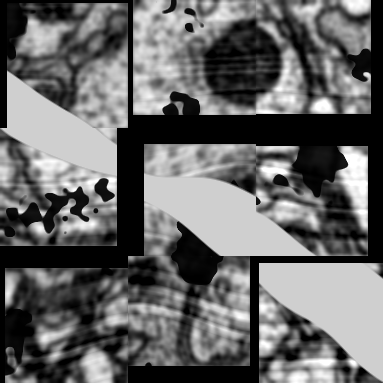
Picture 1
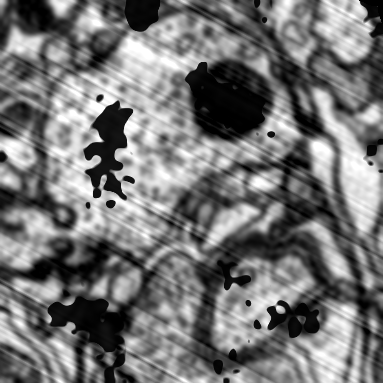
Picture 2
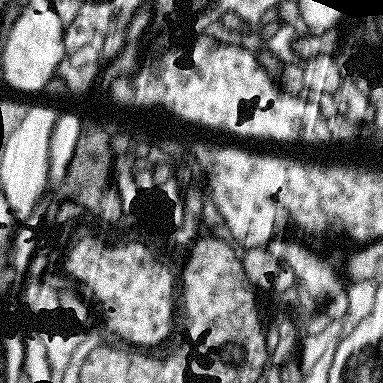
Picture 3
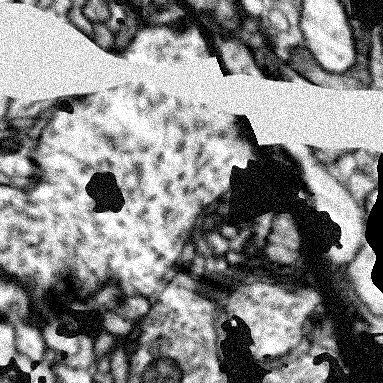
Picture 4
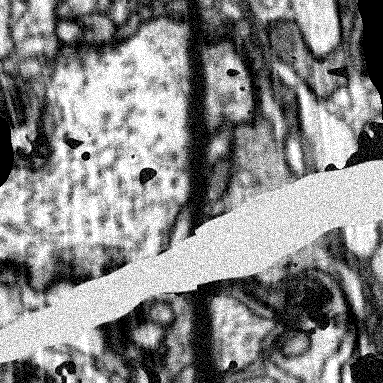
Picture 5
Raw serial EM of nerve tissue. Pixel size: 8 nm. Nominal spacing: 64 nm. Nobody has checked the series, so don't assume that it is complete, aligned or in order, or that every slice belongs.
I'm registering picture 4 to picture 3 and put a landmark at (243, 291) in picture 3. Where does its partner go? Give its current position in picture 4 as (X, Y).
(153, 323)

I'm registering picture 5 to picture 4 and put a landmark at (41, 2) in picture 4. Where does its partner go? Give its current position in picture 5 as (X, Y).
(11, 20)

